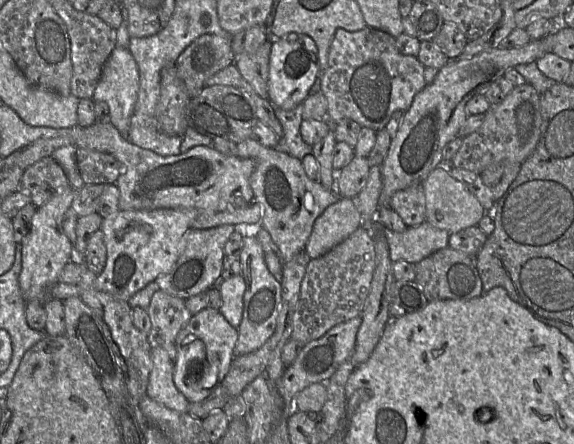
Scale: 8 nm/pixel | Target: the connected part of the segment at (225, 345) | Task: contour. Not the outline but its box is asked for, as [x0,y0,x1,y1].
[173,308,238,403]

